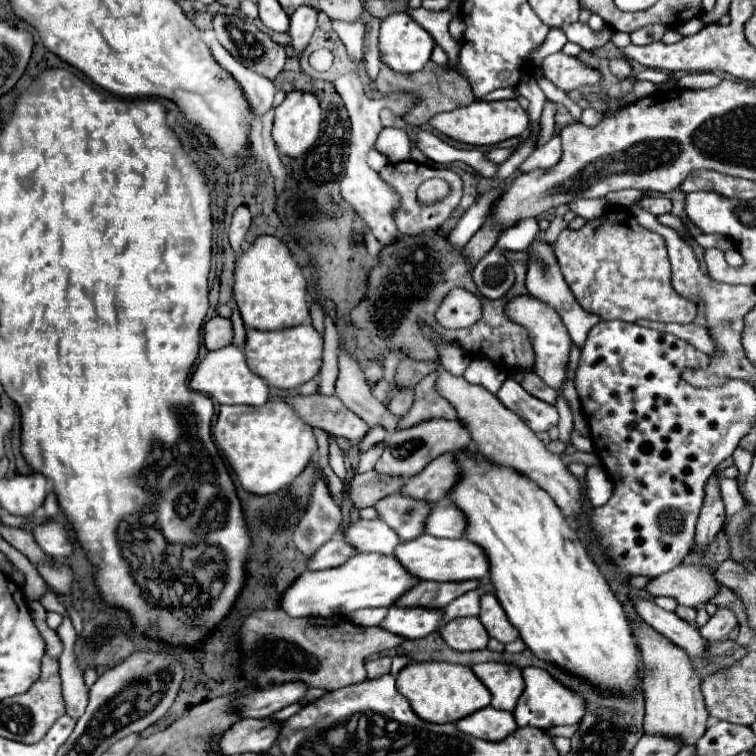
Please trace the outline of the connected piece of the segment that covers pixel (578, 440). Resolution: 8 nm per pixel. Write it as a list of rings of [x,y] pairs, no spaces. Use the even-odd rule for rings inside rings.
[[[575,429],[572,430],[571,442],[578,451],[586,453],[592,453],[594,451],[594,447],[592,447],[592,439],[587,439]]]

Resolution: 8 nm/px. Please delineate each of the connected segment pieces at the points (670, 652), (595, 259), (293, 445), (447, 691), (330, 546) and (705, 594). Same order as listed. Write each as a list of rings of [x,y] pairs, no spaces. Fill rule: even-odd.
[[[638,622],[634,626],[638,642],[642,646],[642,658],[646,666],[646,716],[644,734],[662,736],[680,744],[694,746],[708,728],[708,712],[700,692],[700,676],[692,668],[686,652],[668,642],[658,632],[652,632],[648,624]]]
[[[608,208],[580,230],[562,230],[552,248],[576,302],[600,320],[636,322],[646,318],[688,324],[696,316],[698,306],[678,296],[672,288],[666,242],[642,228],[628,208]]]
[[[268,400],[264,406],[222,406],[212,436],[242,488],[258,496],[290,486],[318,450],[312,428],[298,422],[280,400]]]
[[[412,662],[400,670],[396,688],[402,696],[408,698],[418,718],[434,724],[454,724],[460,718],[486,708],[492,700],[490,690],[486,690],[486,686],[474,676],[468,666],[448,662]]]
[[[336,534],[330,542],[326,542],[314,556],[308,560],[308,570],[326,570],[338,564],[344,564],[350,556],[354,556],[354,548],[342,540],[342,534]]]
[[[676,566],[674,570],[650,580],[644,590],[652,598],[670,596],[682,606],[700,608],[718,592],[718,586],[712,568]]]

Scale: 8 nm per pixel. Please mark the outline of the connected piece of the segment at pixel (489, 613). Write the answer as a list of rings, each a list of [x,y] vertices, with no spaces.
[[[482,594],[480,596],[480,616],[478,618],[484,624],[486,632],[492,638],[500,640],[502,644],[514,642],[518,638],[518,630],[510,624],[506,612],[502,610],[502,606],[494,594]]]

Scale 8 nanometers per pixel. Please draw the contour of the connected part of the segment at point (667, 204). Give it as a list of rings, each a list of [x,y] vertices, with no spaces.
[[[646,196],[640,200],[640,208],[644,208],[646,212],[652,212],[654,216],[660,216],[672,210],[672,202],[664,196]]]

